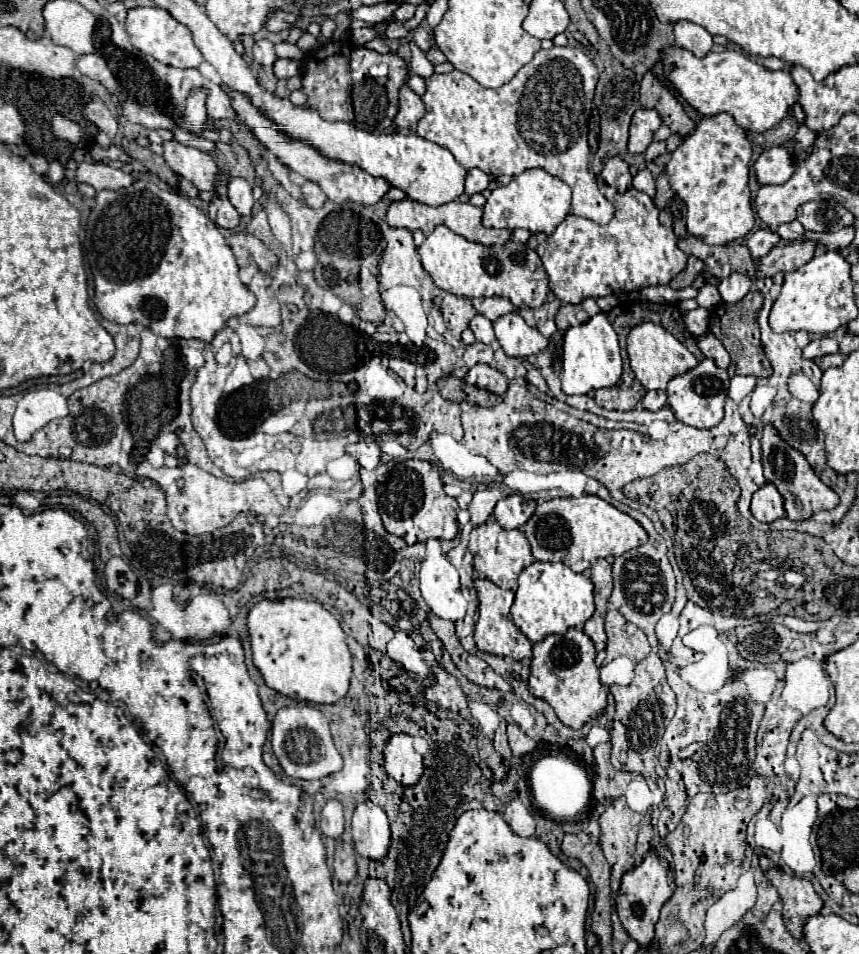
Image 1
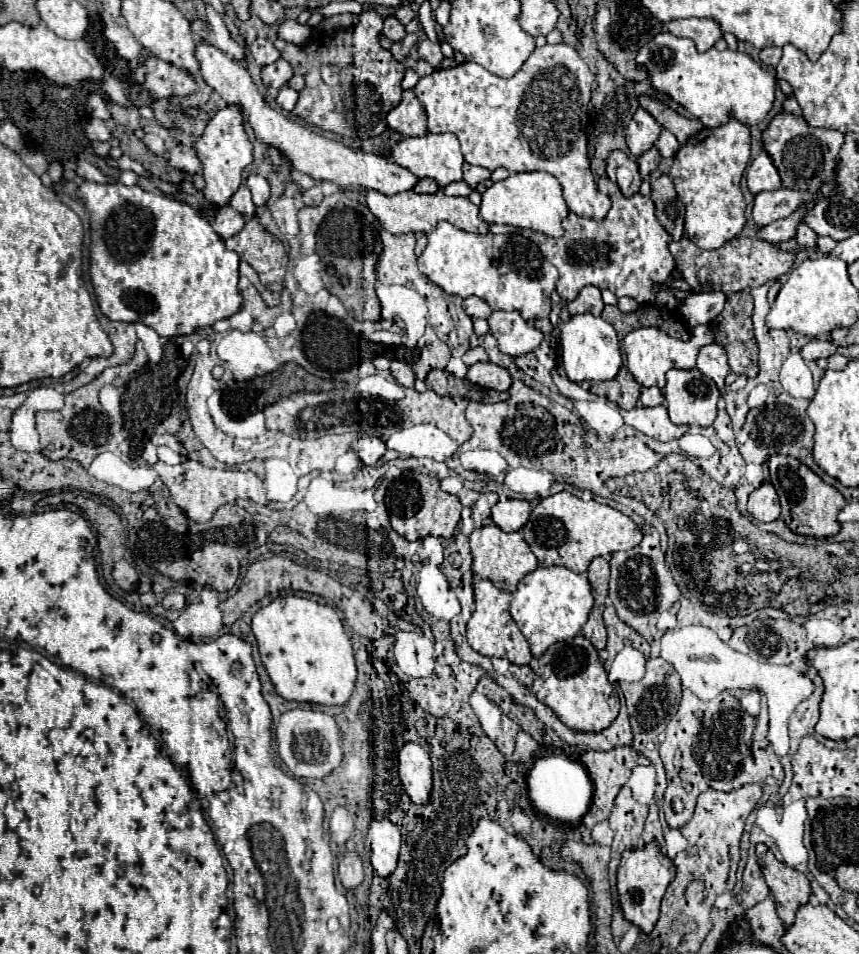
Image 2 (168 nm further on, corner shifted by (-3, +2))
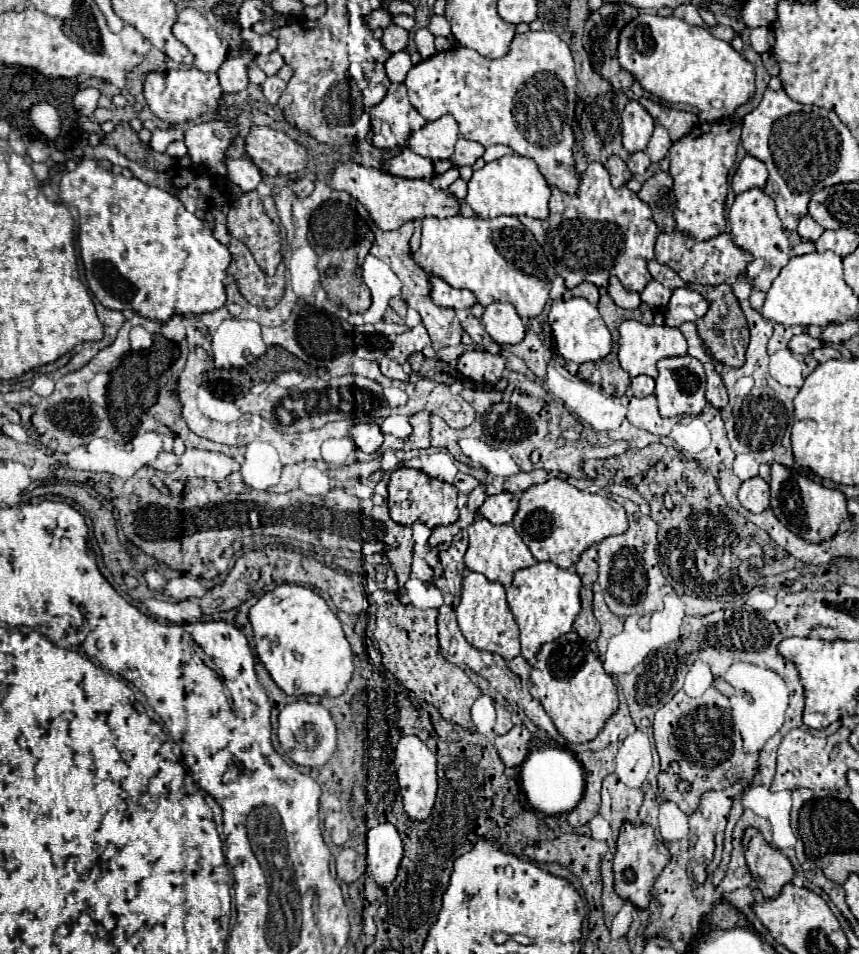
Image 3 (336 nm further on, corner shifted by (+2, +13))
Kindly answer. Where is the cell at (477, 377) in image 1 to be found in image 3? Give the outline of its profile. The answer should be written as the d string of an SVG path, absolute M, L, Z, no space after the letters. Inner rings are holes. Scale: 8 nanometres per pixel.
M474 348L460 356L456 368L476 382L498 382L506 368L506 358L502 354L490 354L482 348Z

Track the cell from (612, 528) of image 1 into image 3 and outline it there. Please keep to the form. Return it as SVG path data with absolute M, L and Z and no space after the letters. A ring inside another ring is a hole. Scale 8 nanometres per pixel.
M550 478L522 494L512 526L538 562L554 562L560 568L570 568L592 544L600 544L608 536L624 534L628 530L628 518L616 500L582 492L566 480Z

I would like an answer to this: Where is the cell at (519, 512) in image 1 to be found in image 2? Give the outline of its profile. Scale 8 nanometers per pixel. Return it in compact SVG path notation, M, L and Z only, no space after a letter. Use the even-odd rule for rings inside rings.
M501 499L497 505L493 505L491 509L491 519L493 523L511 533L511 531L519 531L531 513L531 505L525 499Z

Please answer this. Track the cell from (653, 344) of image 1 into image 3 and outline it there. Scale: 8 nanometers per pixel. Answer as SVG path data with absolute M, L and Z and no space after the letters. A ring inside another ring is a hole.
M626 320L620 324L620 350L618 350L618 360L620 366L634 378L640 374L652 376L656 378L658 370L656 370L656 362L662 358L670 358L670 356L684 356L688 350L688 344L682 336L682 332L678 328L670 328L670 326L646 326L642 322L636 320Z

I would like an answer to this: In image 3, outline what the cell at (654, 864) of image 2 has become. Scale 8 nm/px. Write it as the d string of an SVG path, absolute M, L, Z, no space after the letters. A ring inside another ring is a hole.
M624 824L620 828L620 836L618 836L618 848L614 854L614 888L616 894L622 900L632 902L636 908L646 910L650 904L650 890L656 882L656 878L660 876L660 872L664 870L664 866L670 862L670 852L668 848L656 838L654 828L650 824L640 824L640 826L632 826L632 824Z

